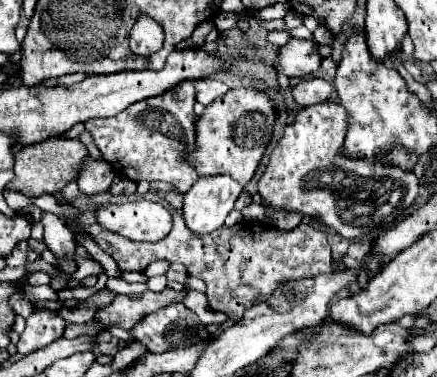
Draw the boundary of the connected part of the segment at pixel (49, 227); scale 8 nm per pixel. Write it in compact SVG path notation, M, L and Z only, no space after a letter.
M43 211L41 213L41 223L45 227L45 237L43 241L47 243L47 247L57 255L57 257L73 257L75 253L75 239L71 235L71 231L67 229L65 221L53 213L47 213Z

